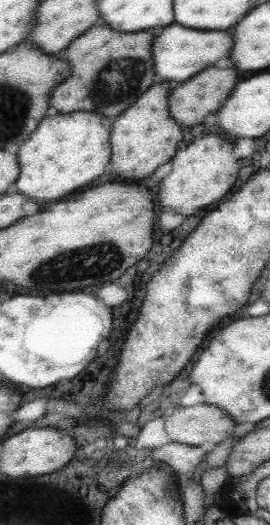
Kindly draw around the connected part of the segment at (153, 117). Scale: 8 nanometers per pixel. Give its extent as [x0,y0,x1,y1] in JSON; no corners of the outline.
[111,81,183,181]

